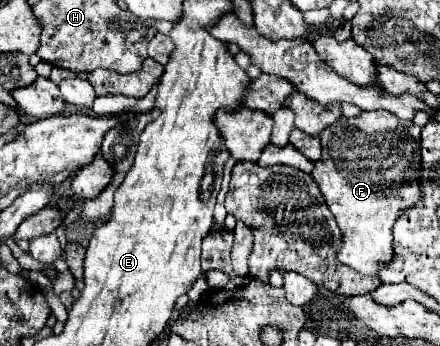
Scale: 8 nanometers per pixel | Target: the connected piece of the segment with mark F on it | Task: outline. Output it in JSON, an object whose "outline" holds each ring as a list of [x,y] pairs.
{"outline":[[[365,111],[353,119],[341,117],[335,125],[329,125],[319,133],[323,155],[313,163],[311,177],[317,181],[327,207],[331,209],[341,235],[343,245],[337,253],[337,259],[351,269],[367,275],[375,275],[379,269],[379,261],[387,263],[393,255],[393,223],[403,213],[405,207],[415,205],[421,199],[421,187],[417,181],[417,173],[421,169],[421,145],[415,139],[415,123],[401,121],[387,111]]]}

